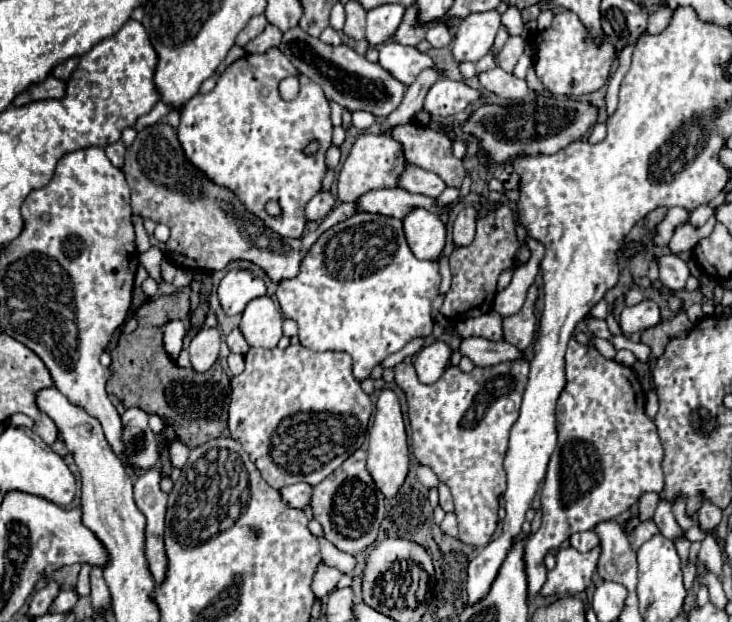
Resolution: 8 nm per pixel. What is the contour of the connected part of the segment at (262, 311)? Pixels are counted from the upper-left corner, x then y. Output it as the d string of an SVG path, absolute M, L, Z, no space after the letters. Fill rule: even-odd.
M264 295L252 299L246 305L240 331L252 347L276 347L282 337L282 321L282 311L268 295Z

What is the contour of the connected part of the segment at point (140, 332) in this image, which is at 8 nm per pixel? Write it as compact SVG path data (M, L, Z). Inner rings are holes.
M174 293L170 297L160 297L154 299L146 305L142 305L136 313L138 317L138 327L136 331L132 331L128 337L122 337L116 345L116 349L110 353L112 355L112 375L110 381L106 385L108 393L116 395L122 399L122 403L126 407L140 407L146 413L158 413L168 425L174 427L176 435L180 437L180 441L184 445L188 445L190 449L204 445L210 439L218 439L218 437L228 437L228 403L230 403L230 377L226 375L226 371L216 363L212 365L206 373L198 373L194 369L180 369L176 367L176 363L164 353L162 349L162 333L158 327L162 327L164 323L176 319L176 317L188 317L190 313L190 299L186 293Z

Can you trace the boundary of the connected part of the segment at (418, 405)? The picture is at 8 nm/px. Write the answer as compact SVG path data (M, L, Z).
M526 359L506 361L492 367L474 367L470 373L448 367L432 385L418 381L413 364L394 365L394 381L406 393L414 457L450 487L462 543L484 547L496 531L500 497L506 491L502 461L510 429L518 419L528 365Z

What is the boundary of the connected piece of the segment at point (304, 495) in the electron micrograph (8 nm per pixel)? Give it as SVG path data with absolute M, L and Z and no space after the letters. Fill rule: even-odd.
M296 483L296 485L290 485L290 487L280 489L280 497L282 497L290 507L304 509L304 507L310 503L310 491L312 491L310 485L306 485L306 483Z

